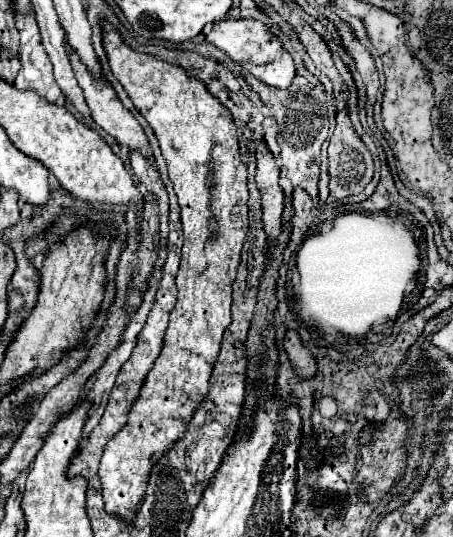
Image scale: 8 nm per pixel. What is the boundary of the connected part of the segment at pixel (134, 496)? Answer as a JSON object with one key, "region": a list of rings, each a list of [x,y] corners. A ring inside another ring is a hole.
{"region":[[[103,23],[103,29],[105,29],[103,47],[109,57],[111,71],[119,79],[119,83],[125,87],[137,111],[145,117],[145,121],[155,131],[155,137],[167,161],[169,179],[173,183],[173,189],[177,193],[179,207],[181,207],[181,225],[183,225],[183,235],[185,235],[185,241],[181,247],[181,263],[175,275],[175,285],[179,293],[177,293],[177,303],[175,303],[175,309],[171,311],[169,327],[163,339],[163,349],[159,357],[155,359],[151,371],[147,373],[143,387],[139,391],[139,397],[133,401],[127,413],[127,423],[117,435],[111,437],[99,465],[105,511],[115,513],[119,517],[123,515],[125,519],[129,519],[131,515],[135,515],[135,511],[143,503],[151,465],[173,445],[173,441],[183,437],[183,431],[187,427],[187,421],[191,419],[191,413],[199,407],[201,399],[207,393],[207,383],[211,377],[215,357],[219,355],[223,331],[231,323],[231,311],[229,311],[231,285],[237,275],[239,253],[241,253],[243,239],[247,233],[249,189],[247,189],[247,167],[239,159],[239,143],[237,143],[237,133],[235,133],[231,113],[217,99],[213,99],[213,95],[207,95],[205,85],[199,79],[189,77],[181,67],[129,49],[109,23]],[[209,219],[217,221],[215,233],[209,227]]]}

